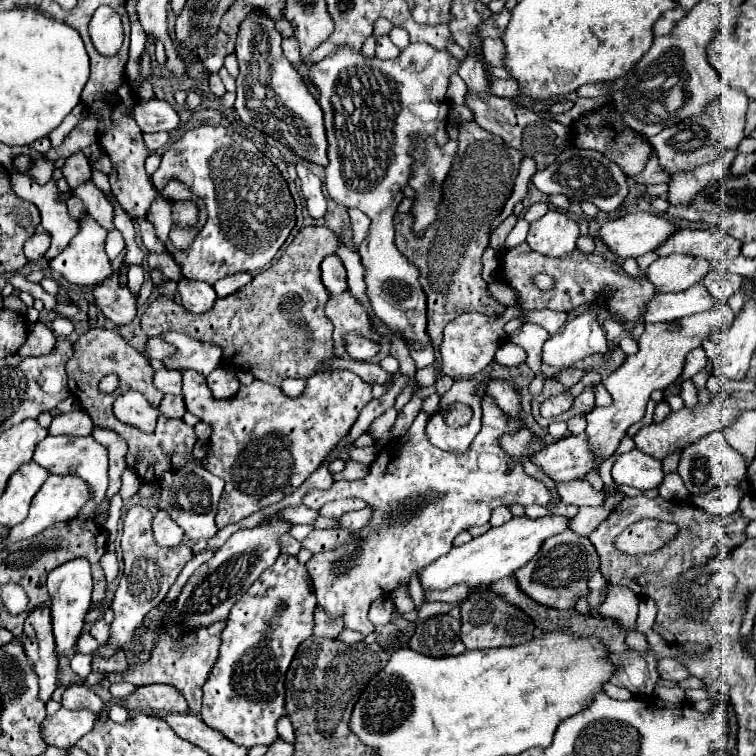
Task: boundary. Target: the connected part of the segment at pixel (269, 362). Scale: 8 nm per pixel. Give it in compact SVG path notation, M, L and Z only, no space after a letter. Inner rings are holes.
M304 227L272 267L254 275L254 279L234 295L216 299L210 311L196 315L186 311L180 303L168 299L166 295L160 295L156 301L148 305L148 309L140 317L140 325L148 337L156 337L166 331L178 331L198 341L216 343L223 349L222 367L234 367L236 371L250 371L256 379L262 379L272 385L280 385L288 377L308 379L326 359L336 357L334 341L332 341L334 327L330 319L324 315L324 303L328 301L330 293L322 285L320 263L326 255L334 253L338 245L340 245L340 235L330 231L328 227Z

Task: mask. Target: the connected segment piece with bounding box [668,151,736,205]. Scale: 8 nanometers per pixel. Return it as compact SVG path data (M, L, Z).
M724 151L720 155L720 159L716 159L710 165L698 167L698 169L694 169L690 173L676 173L672 177L672 183L670 183L668 201L672 205L688 205L688 203L692 203L692 199L700 191L704 191L704 187L708 187L708 183L712 183L720 175L728 173L734 157L736 157L736 151Z

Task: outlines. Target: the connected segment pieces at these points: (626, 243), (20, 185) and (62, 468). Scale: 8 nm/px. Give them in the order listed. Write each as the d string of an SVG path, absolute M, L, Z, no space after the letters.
M648 211L628 213L620 219L608 221L598 237L608 249L618 257L640 257L644 253L654 251L660 243L664 243L676 227L660 215L652 215Z
M12 173L10 175L12 189L18 197L34 203L42 215L42 227L50 233L52 245L46 255L46 259L54 259L68 241L74 239L78 233L78 221L70 217L66 203L60 201L60 191L56 187L56 181L48 181L46 185L38 185L34 179L22 175L22 173Z
M48 435L34 451L32 457L38 465L48 469L52 475L74 475L80 477L82 481L88 483L92 501L100 503L104 501L108 488L108 451L94 441L94 437L68 437L68 435L58 435L52 437Z

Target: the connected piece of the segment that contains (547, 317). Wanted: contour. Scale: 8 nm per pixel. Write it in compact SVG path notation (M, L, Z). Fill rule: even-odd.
M542 309L542 311L526 311L522 321L524 323L540 323L550 335L556 335L560 331L560 327L566 323L566 319L568 319L566 313Z

